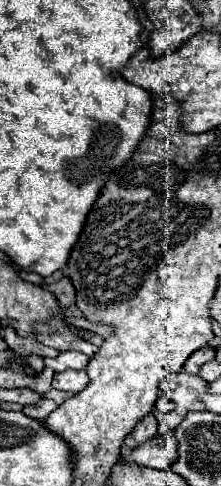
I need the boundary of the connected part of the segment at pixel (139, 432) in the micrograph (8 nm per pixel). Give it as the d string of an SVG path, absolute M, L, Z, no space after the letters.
M147 414L147 416L143 416L141 424L127 434L125 446L127 446L127 448L135 448L135 446L147 442L149 438L153 438L155 434L157 434L157 420L155 420L153 414Z

